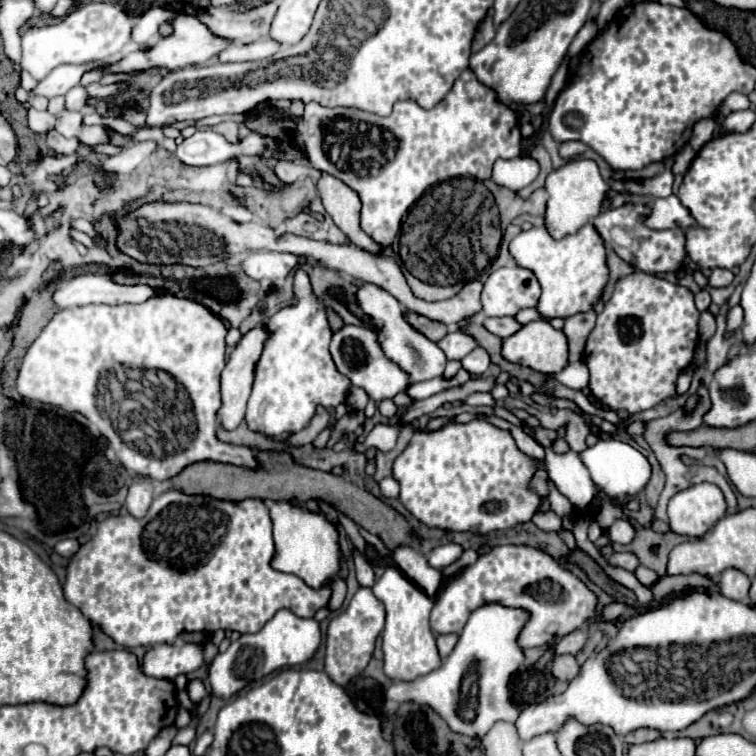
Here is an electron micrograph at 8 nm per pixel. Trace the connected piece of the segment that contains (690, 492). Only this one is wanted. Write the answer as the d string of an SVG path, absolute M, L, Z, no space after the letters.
M713 483L691 485L675 493L669 501L667 515L671 531L689 537L703 537L727 511L721 489Z

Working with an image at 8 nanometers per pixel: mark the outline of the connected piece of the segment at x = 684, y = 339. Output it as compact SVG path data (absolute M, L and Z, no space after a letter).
M637 271L615 283L611 299L603 305L597 315L597 325L587 337L587 345L583 351L583 361L591 373L589 389L591 393L613 411L625 409L631 415L651 409L663 399L675 397L675 381L679 373L689 367L693 361L693 353L697 349L697 331L699 311L693 303L693 293L677 283L669 283L661 277L653 277L649 273Z

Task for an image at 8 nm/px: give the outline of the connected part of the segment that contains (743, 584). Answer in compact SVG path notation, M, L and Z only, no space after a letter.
M727 569L723 571L721 575L721 581L719 581L719 589L725 597L733 599L733 601L747 601L749 597L749 585L751 585L751 579L737 571L737 569Z

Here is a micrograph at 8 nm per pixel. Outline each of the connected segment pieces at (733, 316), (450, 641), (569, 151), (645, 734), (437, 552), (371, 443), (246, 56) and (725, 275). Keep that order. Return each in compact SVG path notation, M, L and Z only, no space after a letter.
M737 305L729 311L727 315L727 329L725 329L725 337L731 337L737 329L741 329L741 323L743 323L743 309Z
M439 635L439 637L437 637L437 647L439 647L439 655L441 655L443 661L445 661L447 655L453 651L455 643L457 643L457 635Z
M567 141L567 143L563 143L563 145L561 145L559 155L561 155L563 159L575 159L575 157L583 155L583 153L585 153L585 149L587 149L587 145L585 145L585 143L581 143L581 141Z
M637 729L625 737L625 743L645 743L645 741L655 741L661 737L661 731L657 729Z
M447 543L447 545L439 545L435 549L431 549L429 557L427 557L427 563L435 569L445 569L449 567L451 563L455 563L463 553L463 547L457 545L457 543Z
M375 425L373 431L365 437L365 441L361 445L365 449L377 447L379 451L391 451L395 447L399 431L401 431L399 425Z
M271 37L265 39L265 41L255 41L255 43L249 43L249 45L237 45L237 43L231 43L227 49L223 49L219 53L219 59L223 63L229 63L229 61L255 61L255 59L267 59L271 55L275 55L279 51L279 43L273 41Z
M713 269L711 277L709 277L709 285L711 287L727 287L733 281L733 273L729 269Z

